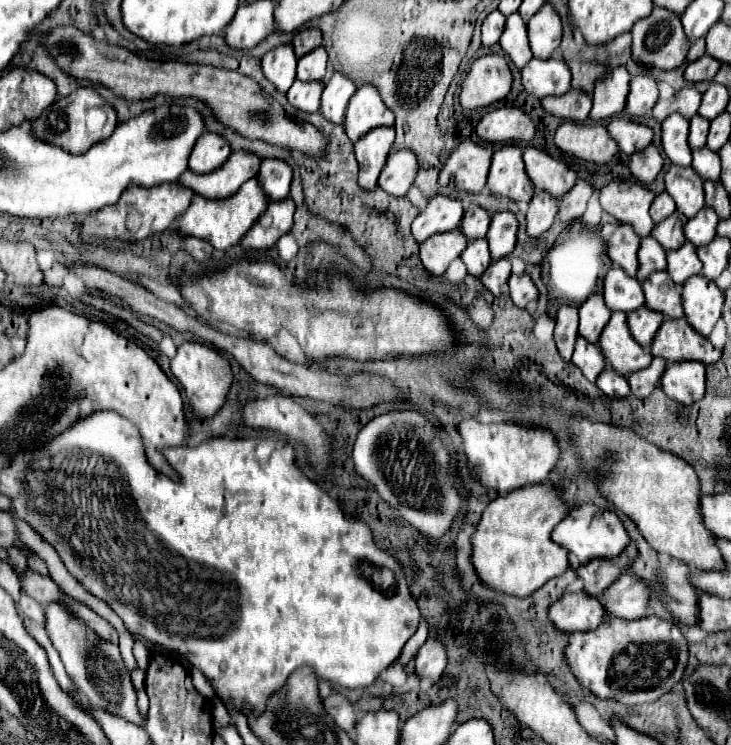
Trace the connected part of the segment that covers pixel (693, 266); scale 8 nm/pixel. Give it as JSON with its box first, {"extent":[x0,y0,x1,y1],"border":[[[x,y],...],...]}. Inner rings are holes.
{"extent":[666,242,702,284],"border":[[[686,242],[680,248],[670,250],[668,252],[668,268],[666,270],[670,270],[670,276],[672,276],[672,280],[676,284],[684,284],[690,276],[698,274],[702,270],[702,262],[698,260],[694,244]]]}

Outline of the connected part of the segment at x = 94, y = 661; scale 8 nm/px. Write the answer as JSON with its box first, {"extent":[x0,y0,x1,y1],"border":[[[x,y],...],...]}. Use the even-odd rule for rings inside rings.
{"extent":[46,600,142,726],"border":[[[54,600],[46,606],[46,632],[54,648],[58,650],[68,676],[74,680],[76,688],[88,698],[94,708],[106,710],[114,716],[142,726],[142,718],[136,708],[136,688],[132,684],[130,670],[120,656],[118,644],[102,640],[94,630],[90,630],[90,626],[82,618],[70,616],[60,600]]]}

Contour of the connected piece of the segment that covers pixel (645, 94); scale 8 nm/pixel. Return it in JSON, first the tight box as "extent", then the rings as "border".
{"extent":[626,74,658,116],"border":[[[638,74],[630,80],[630,94],[626,100],[626,112],[630,116],[642,116],[658,102],[658,80],[652,74]]]}

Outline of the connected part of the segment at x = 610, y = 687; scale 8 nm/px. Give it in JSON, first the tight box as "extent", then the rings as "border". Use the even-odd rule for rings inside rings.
{"extent":[566,616,688,704],"border":[[[646,616],[638,620],[622,620],[622,618],[606,618],[596,630],[574,632],[570,634],[570,644],[566,648],[568,664],[574,676],[590,688],[600,698],[612,698],[620,704],[650,704],[656,702],[662,694],[670,692],[674,684],[684,680],[688,666],[688,642],[682,636],[678,624],[674,620],[662,620],[658,616]]]}

